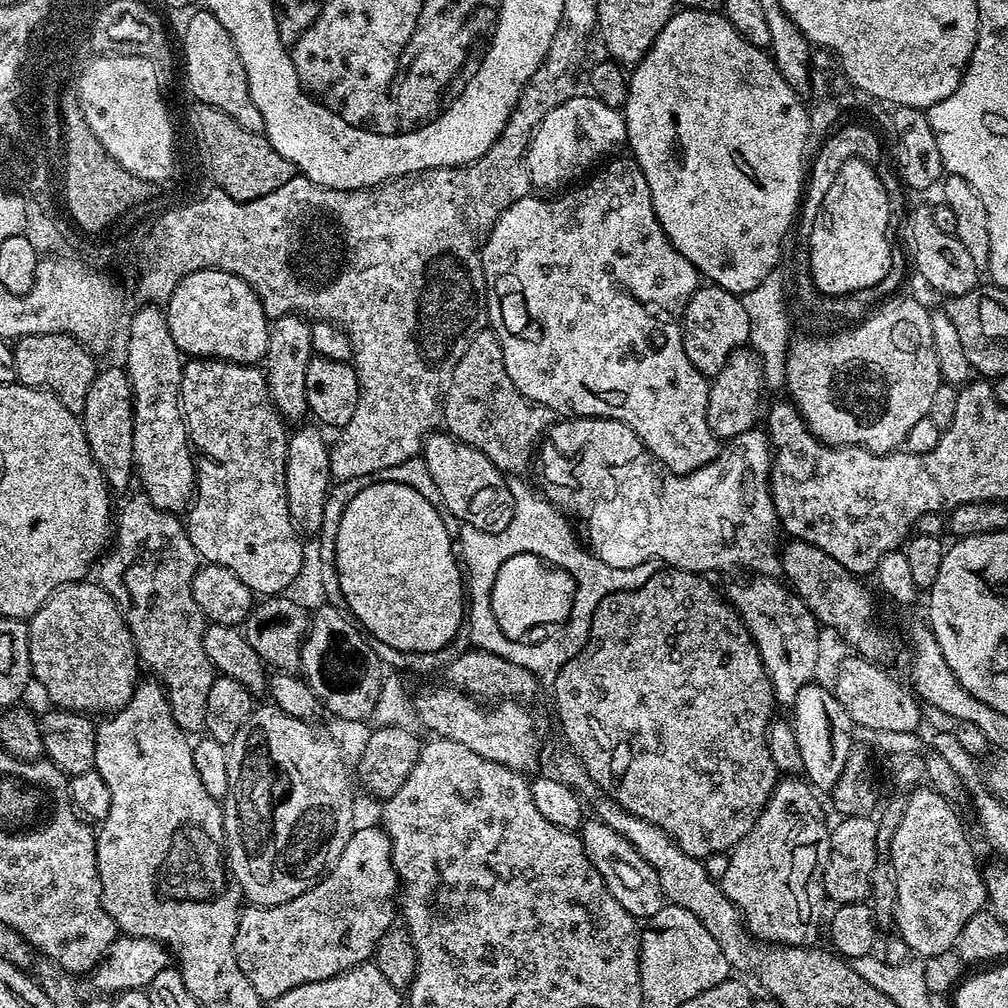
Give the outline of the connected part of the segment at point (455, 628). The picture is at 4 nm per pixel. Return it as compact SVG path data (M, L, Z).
M380 480L368 483L362 491L354 494L354 498L344 508L342 522L338 526L336 569L340 575L340 589L348 603L349 613L355 617L359 627L372 640L381 640L386 642L386 646L394 646L403 652L444 652L448 645L461 635L462 625L466 620L466 584L462 579L462 568L458 563L457 553L454 551L453 533L444 525L441 509L430 506L430 502L426 502L426 498L422 498L422 494L418 494L410 486L402 486L398 482L389 480Z

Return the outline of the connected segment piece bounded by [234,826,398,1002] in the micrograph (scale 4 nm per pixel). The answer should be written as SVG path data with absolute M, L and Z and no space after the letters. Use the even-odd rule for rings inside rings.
M357 827L353 831L351 838L346 842L346 846L342 850L342 854L337 858L335 864L328 869L326 875L317 880L312 887L307 888L305 892L298 898L294 898L285 904L279 904L273 908L261 908L259 906L248 906L240 913L240 928L236 932L234 938L234 954L238 958L238 966L242 970L242 974L246 974L246 978L250 982L250 986L254 986L254 990L259 994L261 1001L276 1000L282 994L286 994L290 990L294 990L303 984L310 982L318 982L319 980L328 980L331 976L339 976L341 972L347 972L350 968L355 968L357 964L363 964L373 959L376 944L382 937L393 927L394 919L398 916L398 877L396 868L392 864L392 843L387 834L384 833L383 827L376 828L360 828Z

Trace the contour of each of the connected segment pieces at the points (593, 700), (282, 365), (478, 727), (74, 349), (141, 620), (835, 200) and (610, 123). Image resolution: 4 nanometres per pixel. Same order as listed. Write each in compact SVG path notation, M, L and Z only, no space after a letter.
M664 566L645 585L602 598L594 610L588 641L582 646L581 652L566 661L554 676L556 716L564 727L564 740L568 743L565 745L579 758L582 766L586 766L586 774L590 774L597 789L622 810L660 826L683 852L699 860L705 856L731 853L741 840L745 840L756 819L768 807L768 800L778 783L776 763L768 745L768 726L774 719L772 708L777 707L772 683L766 674L758 646L752 641L740 615L727 599L721 596L720 600L715 586L708 580L711 579L694 572Z
M299 314L278 316L271 321L262 371L268 378L268 393L285 421L303 421L309 415L306 402L306 366L314 355L310 346L311 323Z
M443 687L428 688L414 696L417 721L423 726L425 724L433 737L459 742L476 754L481 754L482 758L498 762L524 776L539 771L542 744L536 730L536 720L522 705L508 698L485 706L477 697L469 696L458 688Z
M64 332L34 334L22 336L15 341L12 349L16 378L27 388L41 388L44 392L54 394L66 406L66 410L77 414L83 413L86 406L86 394L90 394L90 382L94 382L98 371L93 353L79 344L73 336Z
M143 494L129 495L124 505L119 505L114 524L114 547L103 557L99 565L98 583L105 588L119 606L126 626L136 643L136 655L139 663L149 668L151 675L164 685L168 695L170 710L174 722L186 734L204 732L206 722L206 698L210 698L210 686L217 678L210 658L204 649L204 630L206 621L198 602L194 602L192 583L194 574L201 568L200 555L190 542L185 521L179 515L158 510Z
M852 159L846 162L839 170L837 178L831 183L830 190L826 193L826 198L822 200L821 209L818 210L818 218L814 219L814 230L810 230L810 236L806 241L806 247L808 247L808 268L812 271L811 287L817 288L821 296L825 298L844 298L849 294L858 294L863 288L874 288L878 282L882 282L882 278L886 278L886 274L892 265L893 245L891 243L888 244L888 219L892 216L892 209L894 209L894 204L889 200L887 190L879 180L875 167L867 164L864 160Z
M591 94L570 97L542 118L528 145L528 177L532 179L532 188L540 194L559 193L563 184L578 179L591 164L599 165L605 158L619 153L616 151L625 147L627 139L621 109L606 106Z

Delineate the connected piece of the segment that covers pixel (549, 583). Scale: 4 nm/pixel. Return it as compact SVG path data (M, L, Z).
M518 554L514 558L510 558L507 560L503 566L500 567L498 570L498 574L494 578L494 586L492 587L492 612L493 617L497 619L498 626L501 627L501 629L504 631L506 636L509 636L510 639L523 641L525 637L528 635L527 632L532 632L535 630L535 628L540 628L543 626L543 624L556 624L559 625L561 621L565 619L569 615L569 596L570 596L570 588L568 592L567 585L569 586L570 580L567 575L564 575L561 573L560 569L541 560L539 556L535 556L534 554Z

